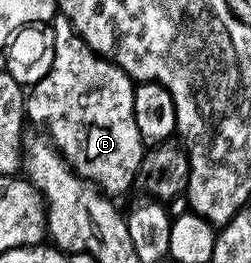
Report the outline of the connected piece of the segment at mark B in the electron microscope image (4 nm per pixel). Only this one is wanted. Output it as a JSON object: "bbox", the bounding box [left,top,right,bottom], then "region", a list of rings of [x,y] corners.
{"bbox":[25,16,147,196],"region":[[[64,16],[54,17],[51,25],[55,36],[55,60],[51,64],[51,72],[47,72],[47,76],[43,76],[43,80],[36,82],[28,91],[25,99],[28,121],[38,122],[49,129],[49,141],[80,178],[92,182],[106,196],[125,194],[129,185],[137,182],[137,170],[147,149],[141,142],[139,128],[135,128],[135,83],[114,62],[93,51]]]}

